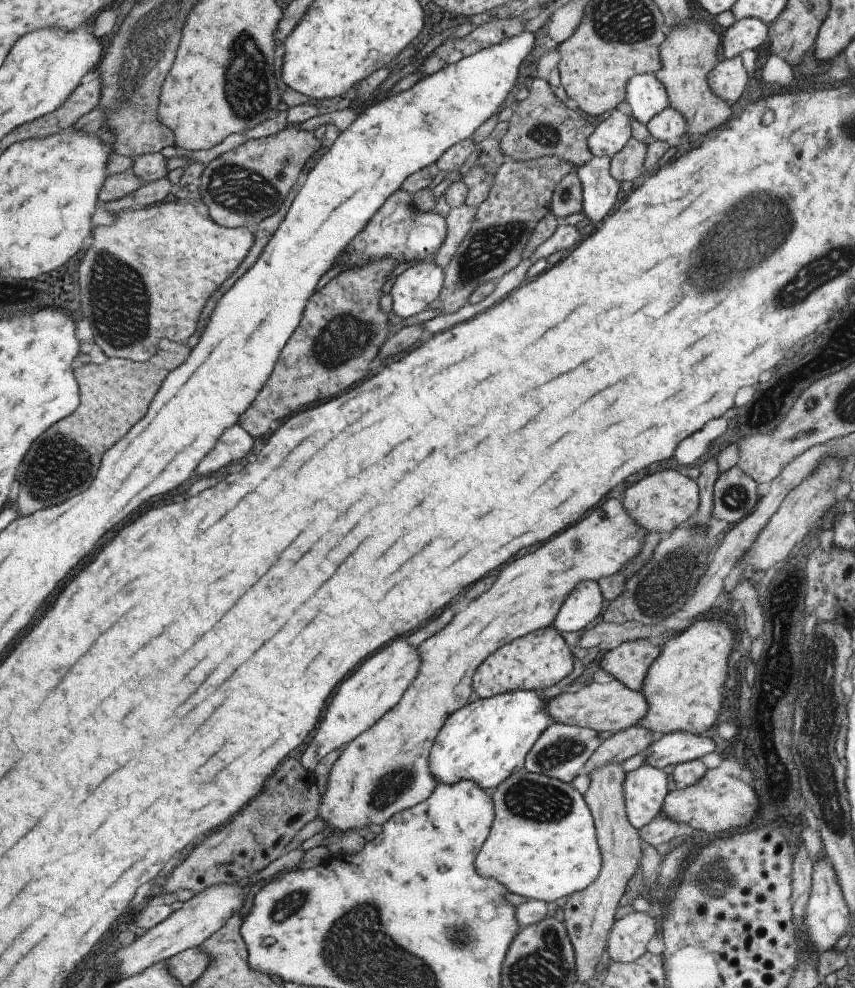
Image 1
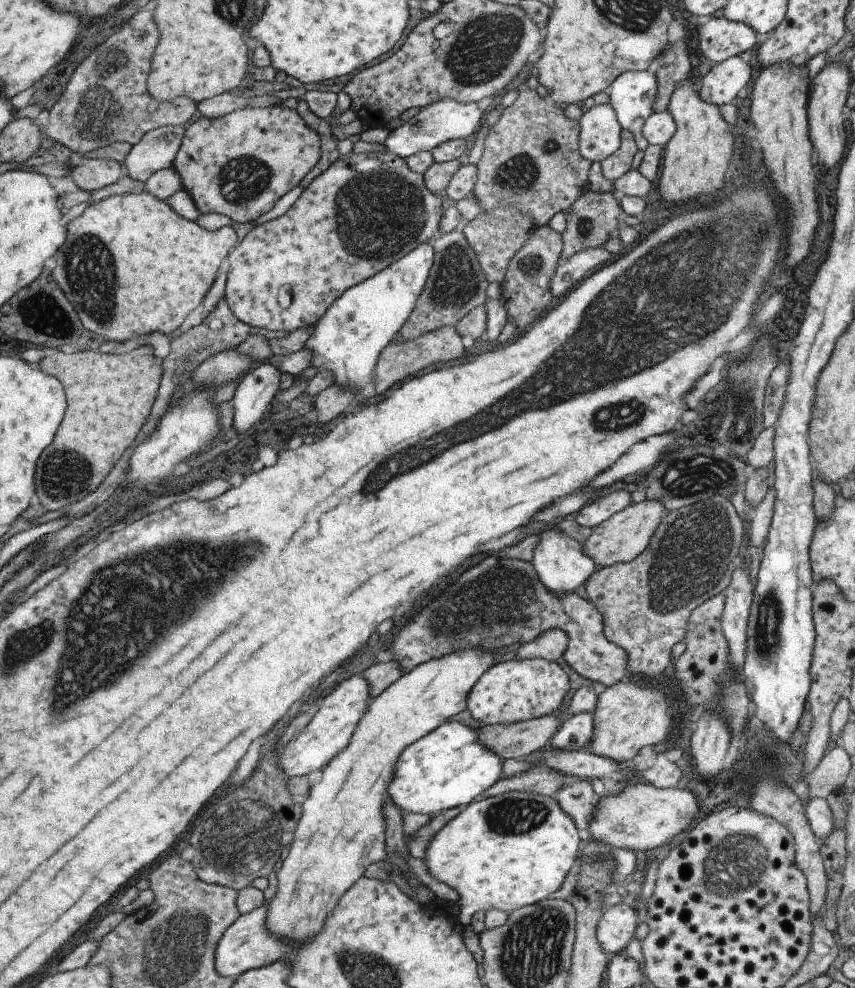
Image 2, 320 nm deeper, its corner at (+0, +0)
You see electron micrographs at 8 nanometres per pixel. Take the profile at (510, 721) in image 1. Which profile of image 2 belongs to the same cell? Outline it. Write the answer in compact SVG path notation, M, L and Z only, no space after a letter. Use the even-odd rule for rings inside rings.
M444 720L402 748L386 790L386 796L399 812L435 815L453 807L463 808L501 777L502 760L476 741L477 731Z

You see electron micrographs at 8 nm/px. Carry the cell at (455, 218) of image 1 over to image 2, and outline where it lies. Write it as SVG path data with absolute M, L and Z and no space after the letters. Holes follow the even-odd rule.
M460 228L435 235L431 239L433 262L424 287L417 297L413 310L405 319L403 326L393 335L395 343L415 340L419 335L430 333L441 327L453 327L470 310L483 305L487 300L488 280L481 272L475 253L467 244Z

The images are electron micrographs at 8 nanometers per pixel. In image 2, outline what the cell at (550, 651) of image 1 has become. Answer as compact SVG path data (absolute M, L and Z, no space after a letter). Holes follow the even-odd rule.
M513 658L481 673L466 696L465 708L471 718L481 724L510 725L557 712L567 690L569 680L555 662L543 659L517 661Z

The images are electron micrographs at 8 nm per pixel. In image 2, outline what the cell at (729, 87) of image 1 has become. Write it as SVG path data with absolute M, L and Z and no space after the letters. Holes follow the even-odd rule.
M735 55L715 63L701 75L696 93L702 101L719 106L731 102L737 92L749 82L749 78L749 66Z

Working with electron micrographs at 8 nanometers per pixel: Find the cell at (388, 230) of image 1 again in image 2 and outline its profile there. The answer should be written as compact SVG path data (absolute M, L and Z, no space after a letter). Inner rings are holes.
M387 151L339 155L281 216L247 232L229 255L223 298L241 322L259 330L293 331L313 326L346 288L373 276L417 245L431 241L437 235L442 211L439 195L429 192L422 174L409 170L400 156Z

